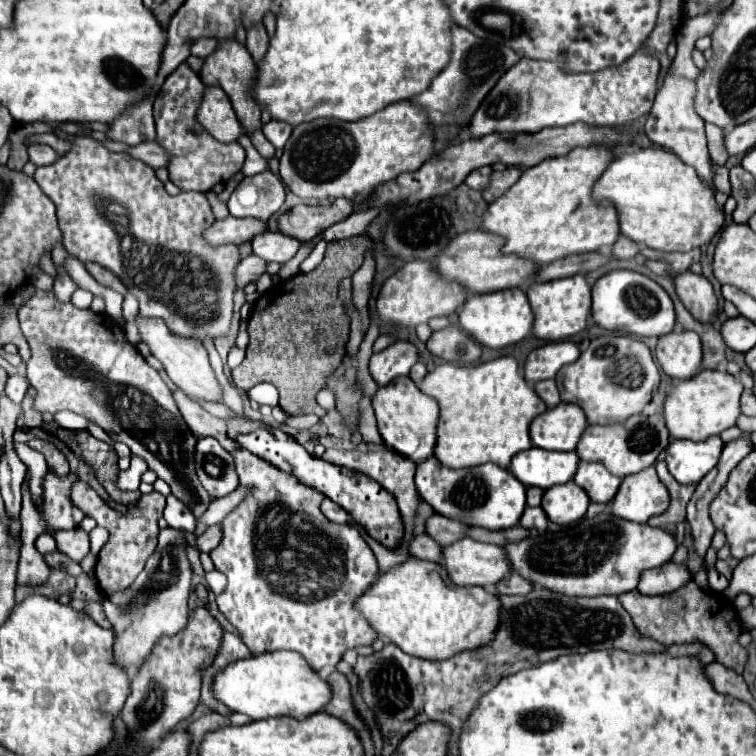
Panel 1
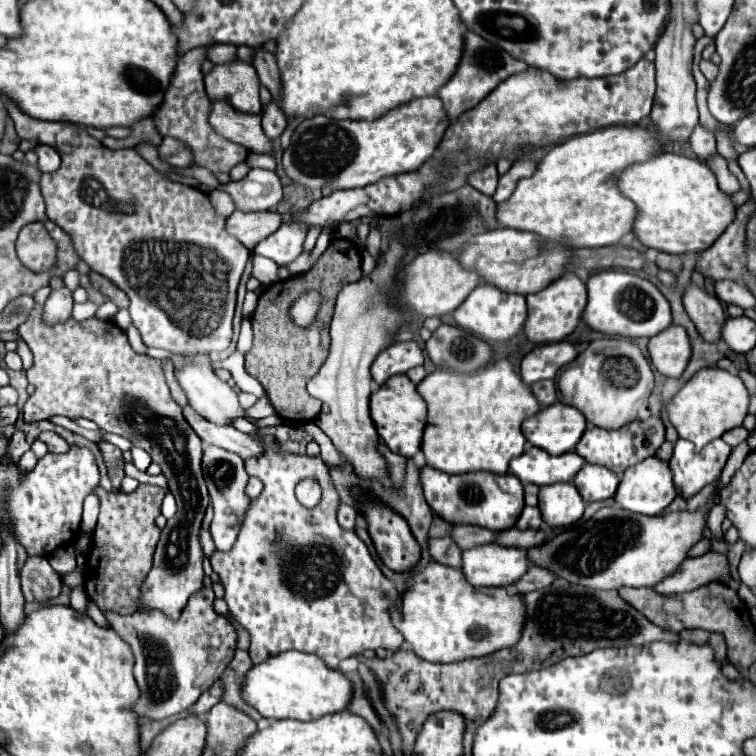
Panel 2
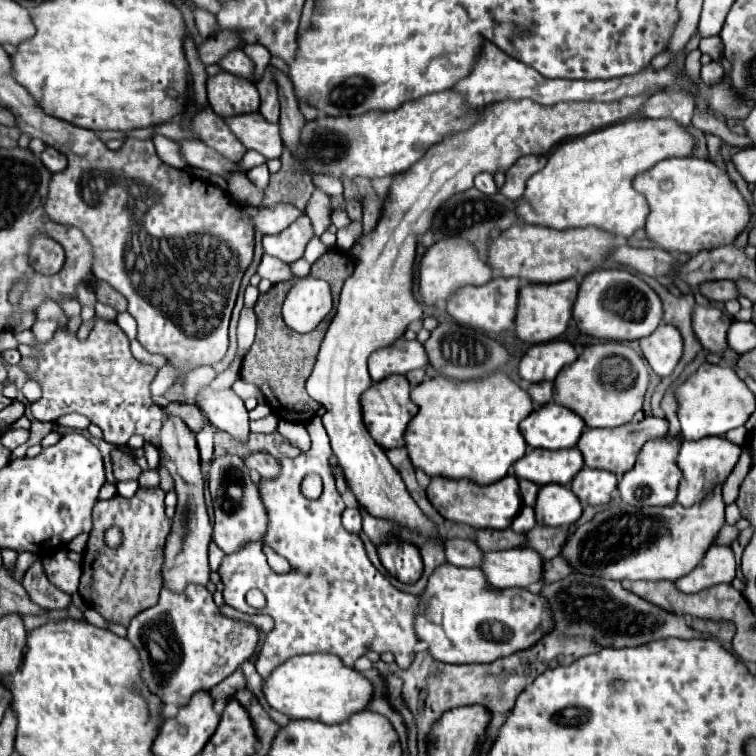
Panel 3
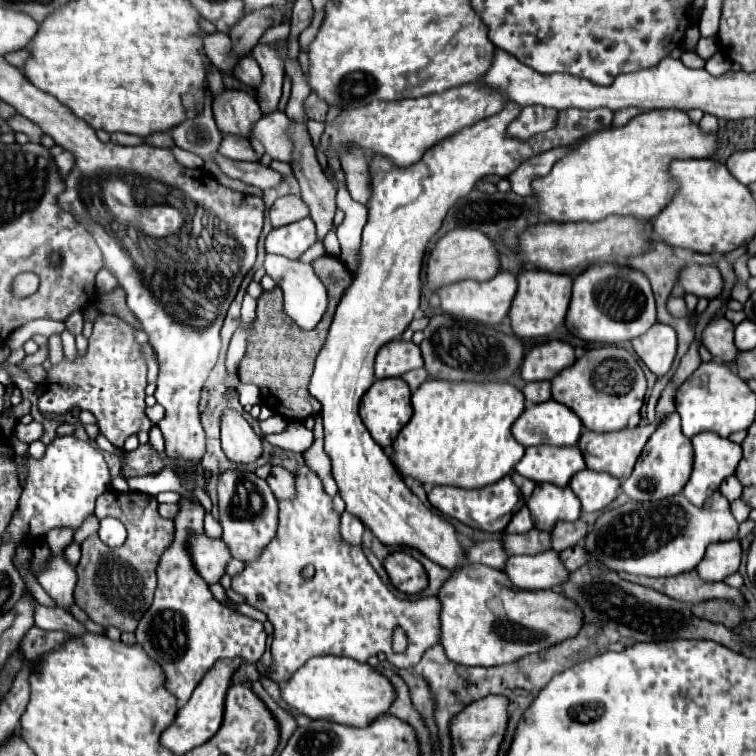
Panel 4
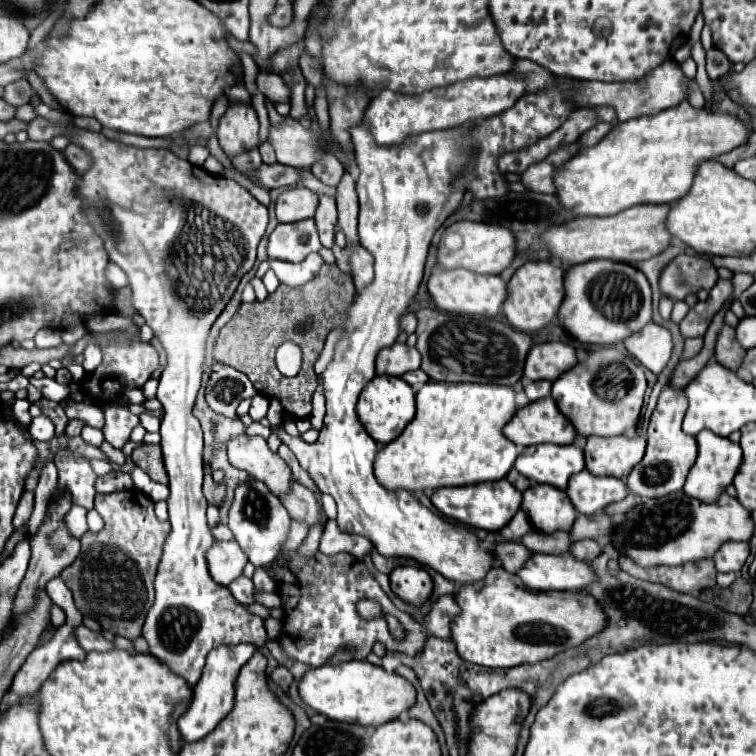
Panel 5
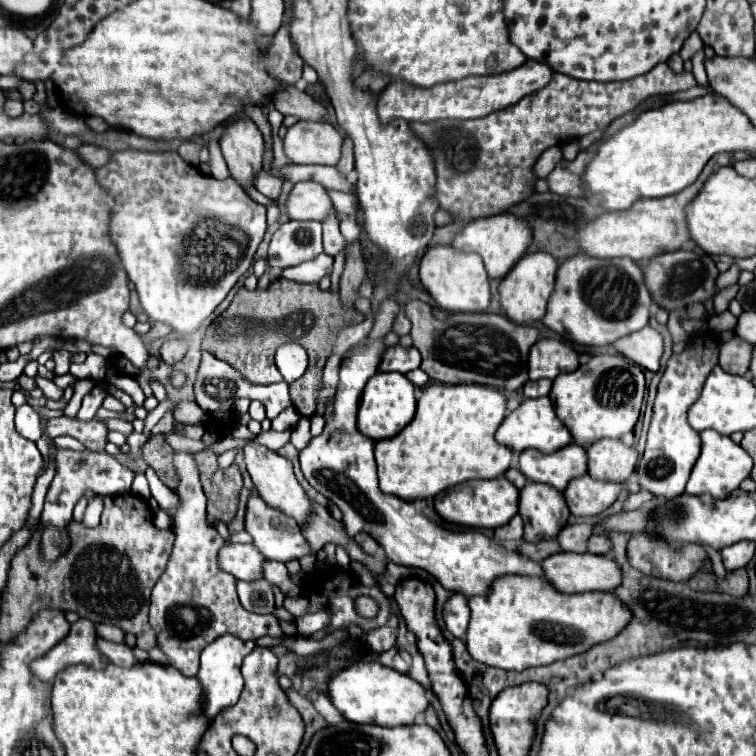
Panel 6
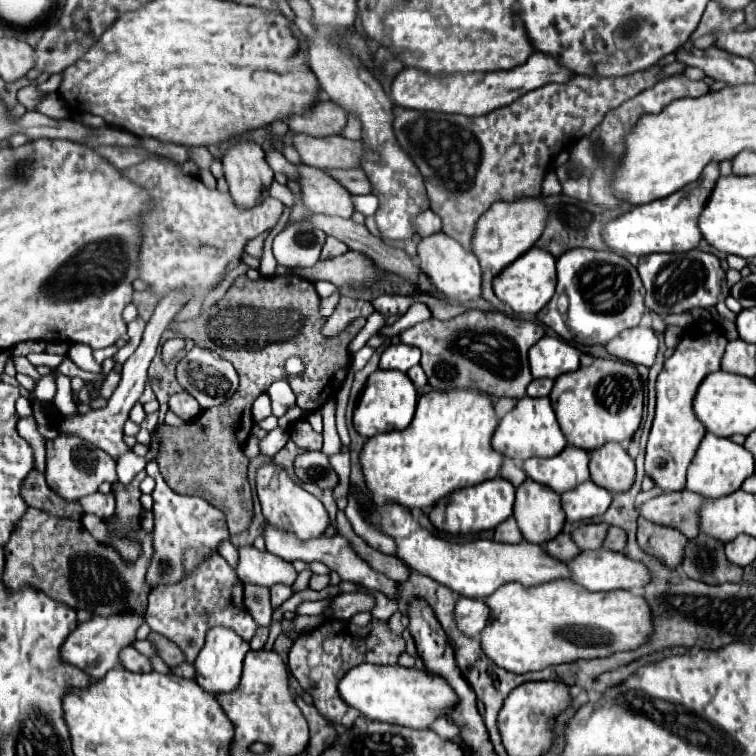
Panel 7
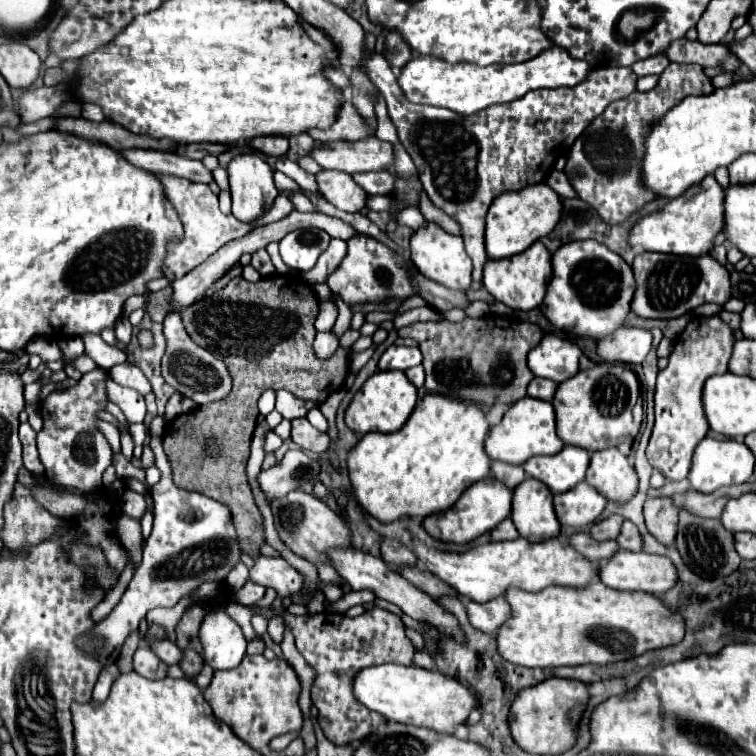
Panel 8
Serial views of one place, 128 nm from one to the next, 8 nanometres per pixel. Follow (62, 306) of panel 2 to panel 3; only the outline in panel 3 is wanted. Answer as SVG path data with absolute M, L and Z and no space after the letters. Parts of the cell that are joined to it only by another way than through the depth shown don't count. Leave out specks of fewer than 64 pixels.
M36 320L34 326L32 326L32 332L36 334L36 340L40 344L46 344L54 336L54 332L56 332L56 322L52 322L52 320L46 320L46 322Z

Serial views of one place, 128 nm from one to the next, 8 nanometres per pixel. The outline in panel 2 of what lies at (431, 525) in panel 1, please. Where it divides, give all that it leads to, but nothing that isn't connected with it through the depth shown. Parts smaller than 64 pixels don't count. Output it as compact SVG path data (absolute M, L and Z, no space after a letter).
M454 526L452 528L452 538L456 540L456 544L460 544L462 550L470 550L476 548L480 544L494 544L496 542L496 534L492 530L480 528L480 526Z

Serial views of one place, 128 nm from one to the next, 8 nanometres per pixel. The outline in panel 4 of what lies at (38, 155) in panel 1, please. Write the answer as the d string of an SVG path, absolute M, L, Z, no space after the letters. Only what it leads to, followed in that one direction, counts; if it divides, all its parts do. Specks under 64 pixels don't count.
M54 146L54 148L50 150L50 154L54 156L54 160L56 160L58 168L60 168L60 174L66 176L66 174L72 170L72 166L74 166L74 156L72 156L68 150L62 150L60 146Z

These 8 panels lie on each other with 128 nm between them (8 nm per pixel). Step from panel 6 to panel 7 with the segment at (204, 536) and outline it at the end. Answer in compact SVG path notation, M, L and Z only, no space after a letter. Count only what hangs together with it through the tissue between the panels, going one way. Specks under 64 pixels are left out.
M220 554L208 556L204 564L200 564L198 572L192 572L188 578L172 584L172 586L160 586L154 588L148 596L148 608L146 608L146 624L170 638L180 646L180 650L186 654L188 664L194 664L200 648L204 646L206 632L214 626L228 626L236 634L240 634L246 642L252 640L258 624L248 614L244 602L242 602L244 586L238 580L236 572L228 566L228 562Z

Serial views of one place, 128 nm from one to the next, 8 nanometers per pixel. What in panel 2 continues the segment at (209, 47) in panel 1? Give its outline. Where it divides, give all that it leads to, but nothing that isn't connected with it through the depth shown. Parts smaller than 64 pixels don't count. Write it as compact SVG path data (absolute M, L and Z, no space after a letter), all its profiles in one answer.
M214 44L208 50L208 58L214 64L228 64L228 62L236 60L236 46L232 46L232 44Z

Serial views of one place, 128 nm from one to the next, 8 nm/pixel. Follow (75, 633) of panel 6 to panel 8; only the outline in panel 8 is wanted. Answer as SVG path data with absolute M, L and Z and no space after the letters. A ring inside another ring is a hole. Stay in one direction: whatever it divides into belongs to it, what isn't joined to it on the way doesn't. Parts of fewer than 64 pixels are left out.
M160 436L150 438L150 448L156 454L156 466L162 470L162 480L150 488L154 498L154 530L152 536L146 540L142 564L128 584L120 604L110 612L110 616L98 622L92 634L78 640L78 646L84 652L92 652L94 644L90 636L104 636L106 646L102 648L100 656L104 666L116 660L124 640L130 636L132 630L138 628L140 618L146 616L148 610L172 608L182 596L192 594L204 582L224 582L228 572L240 562L242 556L240 538L228 506L214 498L208 498L206 494L188 492L174 484L172 468L162 450ZM160 546L170 546L170 550L160 550ZM192 546L198 546L198 550L194 550Z

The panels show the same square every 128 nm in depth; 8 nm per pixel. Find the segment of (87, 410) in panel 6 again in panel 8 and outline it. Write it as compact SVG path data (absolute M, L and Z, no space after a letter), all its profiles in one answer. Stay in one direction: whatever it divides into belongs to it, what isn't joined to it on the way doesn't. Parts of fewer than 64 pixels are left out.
M124 362L124 364L118 364L110 370L110 376L114 382L122 384L122 386L128 386L128 388L134 388L138 390L142 396L150 394L152 392L152 386L148 382L148 378L142 374L140 368L136 368L134 364L130 362Z

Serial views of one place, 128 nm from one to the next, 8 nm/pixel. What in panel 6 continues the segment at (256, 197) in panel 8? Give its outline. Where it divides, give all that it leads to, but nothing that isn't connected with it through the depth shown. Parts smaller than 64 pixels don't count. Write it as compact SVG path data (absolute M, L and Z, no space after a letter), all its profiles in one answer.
M250 118L234 120L226 126L220 148L228 164L230 176L246 190L254 184L256 176L262 172L264 140L260 130Z

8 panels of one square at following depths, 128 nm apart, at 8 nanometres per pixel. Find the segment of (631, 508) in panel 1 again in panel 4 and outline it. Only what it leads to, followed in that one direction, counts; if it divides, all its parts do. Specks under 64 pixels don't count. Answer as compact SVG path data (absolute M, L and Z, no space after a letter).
M672 412L660 420L656 432L646 442L634 472L626 480L622 480L622 492L628 494L632 500L662 500L678 494L686 486L694 464L694 448L690 444L690 438L682 434L680 416L676 414L678 412Z

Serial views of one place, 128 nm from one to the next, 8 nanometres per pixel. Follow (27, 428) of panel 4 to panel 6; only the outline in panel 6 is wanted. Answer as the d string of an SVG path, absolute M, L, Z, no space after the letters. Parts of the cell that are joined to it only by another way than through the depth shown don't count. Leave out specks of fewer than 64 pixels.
M58 416L58 418L48 420L46 432L50 438L62 436L62 434L72 436L72 438L80 440L88 450L98 450L98 452L104 452L104 448L108 444L108 428L104 422L98 422L98 420L82 422L78 418Z

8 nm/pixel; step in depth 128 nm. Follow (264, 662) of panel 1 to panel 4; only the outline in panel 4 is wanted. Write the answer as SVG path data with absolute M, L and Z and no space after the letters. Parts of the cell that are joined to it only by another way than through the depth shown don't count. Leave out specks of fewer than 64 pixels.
M318 656L308 660L294 676L282 684L282 698L310 718L324 718L346 726L366 726L378 716L388 714L396 700L396 688L370 664L360 664L348 658Z

